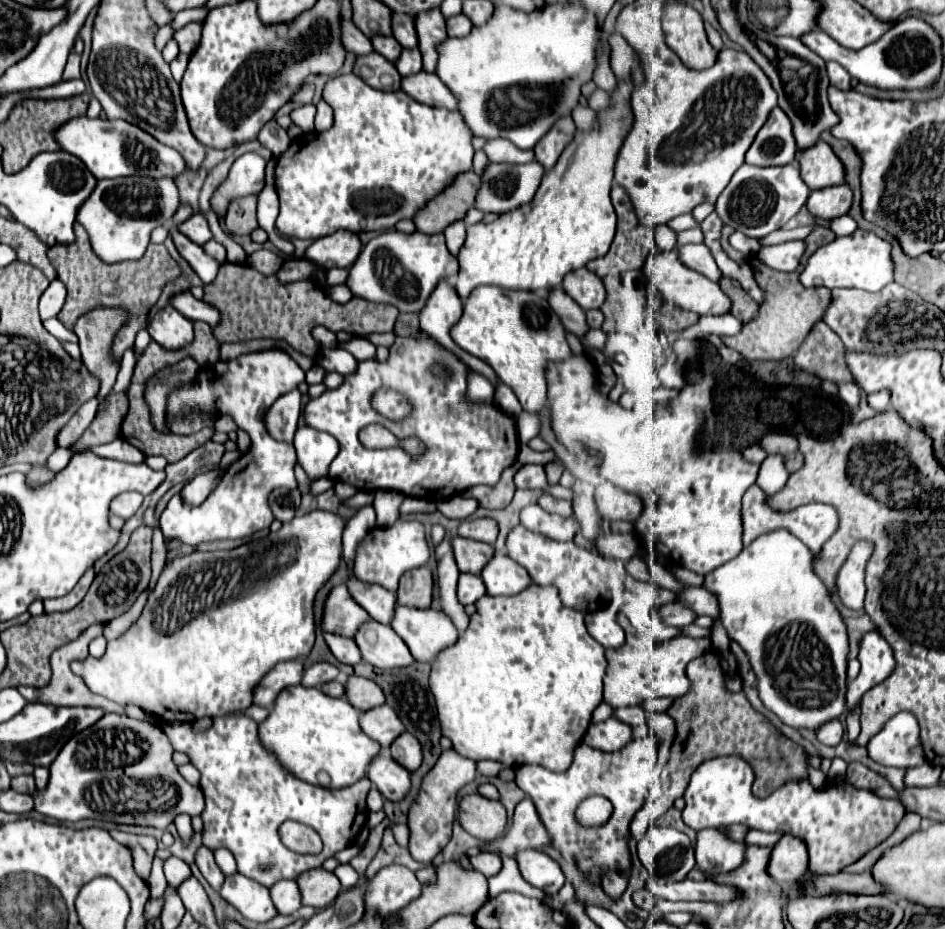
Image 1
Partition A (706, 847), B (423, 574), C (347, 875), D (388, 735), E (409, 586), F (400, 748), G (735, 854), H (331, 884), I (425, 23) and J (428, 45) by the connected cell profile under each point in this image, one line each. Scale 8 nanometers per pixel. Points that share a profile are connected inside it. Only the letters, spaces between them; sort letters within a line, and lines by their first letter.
A G
B E
C
D
F
H
I J

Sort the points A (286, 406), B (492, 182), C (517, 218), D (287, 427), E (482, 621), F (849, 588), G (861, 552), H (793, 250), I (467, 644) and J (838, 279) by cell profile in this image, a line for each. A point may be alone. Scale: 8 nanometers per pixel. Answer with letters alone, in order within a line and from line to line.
A D
B
C
E I
F G
H
J

